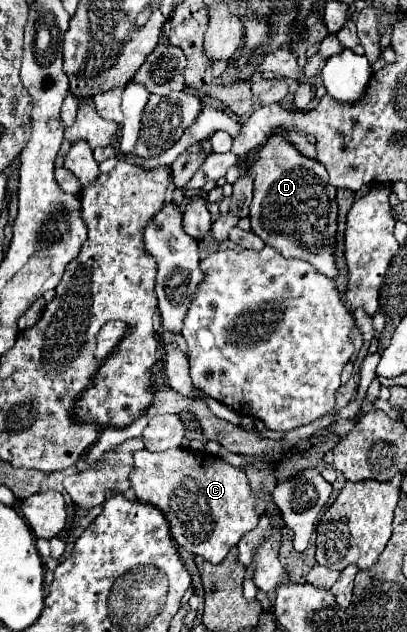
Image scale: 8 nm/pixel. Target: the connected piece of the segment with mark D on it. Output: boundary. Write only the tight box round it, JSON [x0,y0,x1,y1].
[245,133,337,277]

